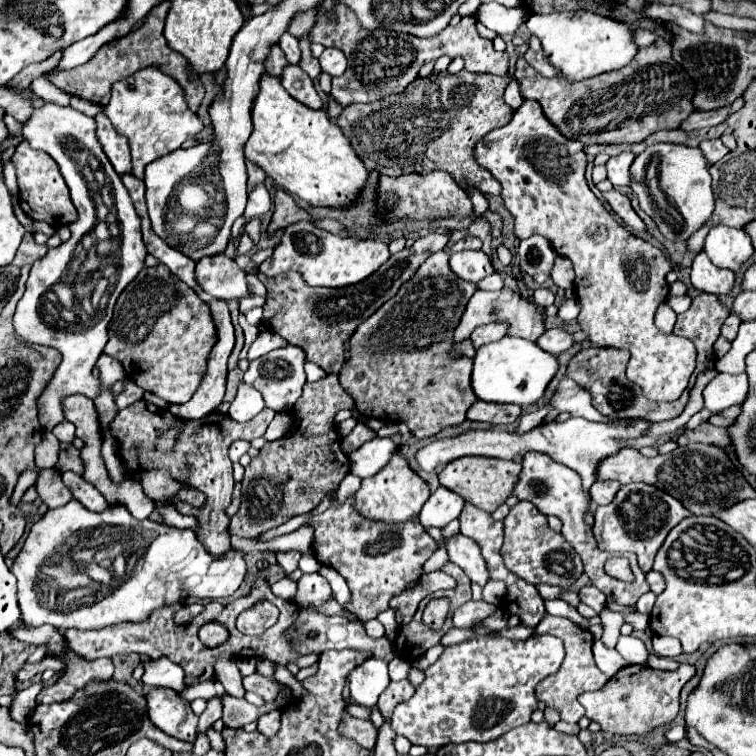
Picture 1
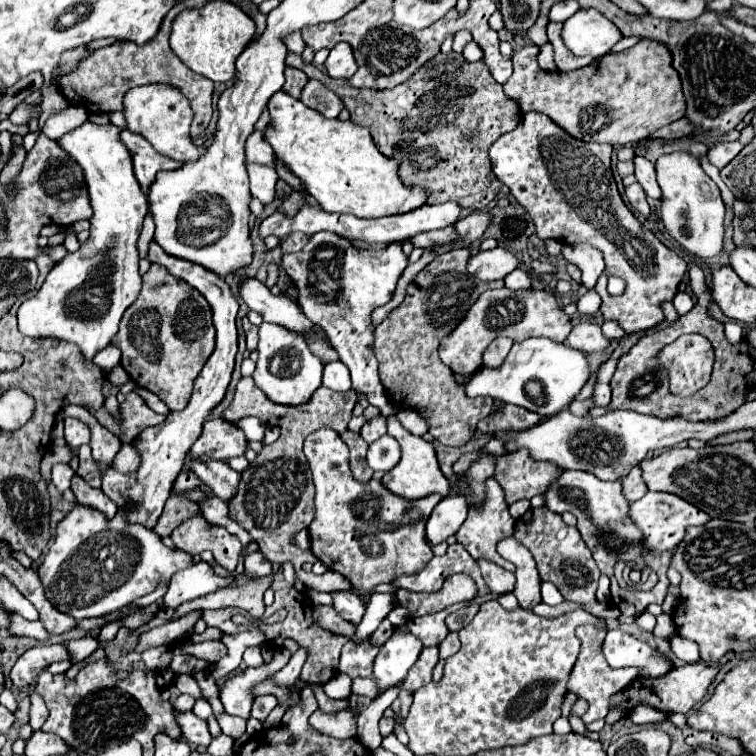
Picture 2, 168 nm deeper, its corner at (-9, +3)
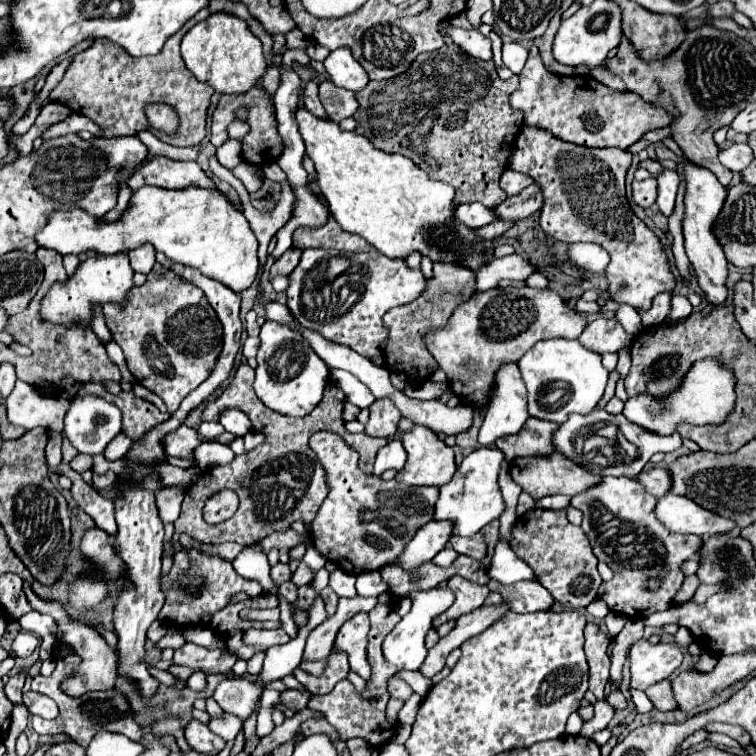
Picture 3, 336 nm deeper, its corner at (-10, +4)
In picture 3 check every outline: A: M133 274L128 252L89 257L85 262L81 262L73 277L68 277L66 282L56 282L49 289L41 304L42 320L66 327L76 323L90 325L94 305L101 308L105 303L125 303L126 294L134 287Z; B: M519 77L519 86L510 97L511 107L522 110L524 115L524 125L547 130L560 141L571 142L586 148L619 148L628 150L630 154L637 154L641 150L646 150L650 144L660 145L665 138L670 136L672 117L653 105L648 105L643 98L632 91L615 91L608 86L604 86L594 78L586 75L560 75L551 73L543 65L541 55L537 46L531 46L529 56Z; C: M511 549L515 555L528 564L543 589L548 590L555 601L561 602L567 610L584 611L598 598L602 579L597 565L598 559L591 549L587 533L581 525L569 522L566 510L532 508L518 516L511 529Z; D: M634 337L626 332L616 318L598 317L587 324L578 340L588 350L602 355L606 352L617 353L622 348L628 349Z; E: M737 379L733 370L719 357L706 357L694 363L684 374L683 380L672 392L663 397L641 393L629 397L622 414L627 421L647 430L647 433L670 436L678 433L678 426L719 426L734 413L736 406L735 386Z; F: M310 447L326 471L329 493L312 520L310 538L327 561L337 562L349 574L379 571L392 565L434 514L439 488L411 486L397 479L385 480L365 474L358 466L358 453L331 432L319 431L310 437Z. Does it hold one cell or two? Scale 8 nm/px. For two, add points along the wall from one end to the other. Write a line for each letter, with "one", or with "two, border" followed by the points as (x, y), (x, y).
A: one
B: two, border (667, 127), (659, 127), (647, 131), (627, 149)
C: one
D: one
E: one
F: one

